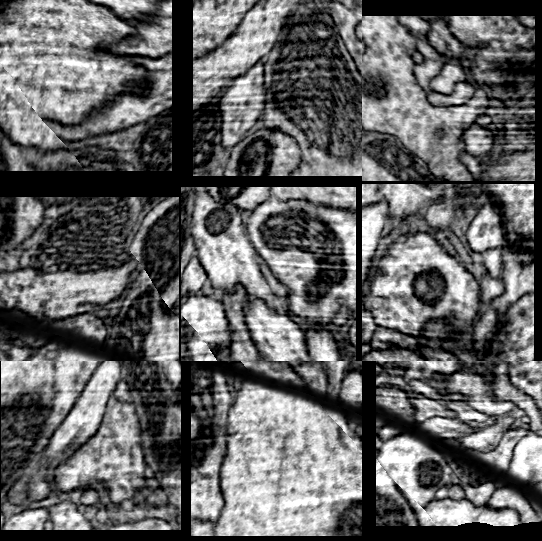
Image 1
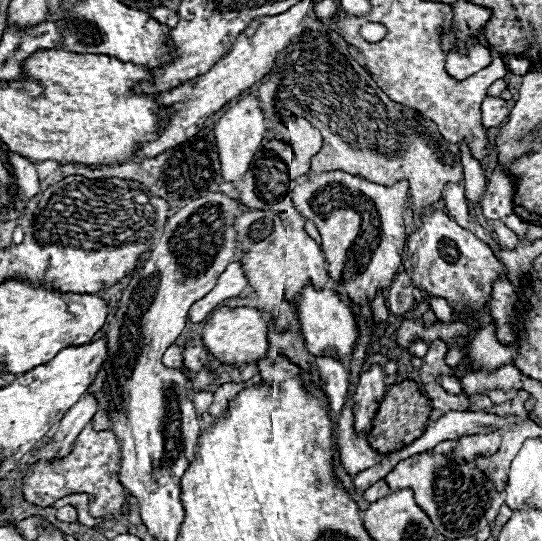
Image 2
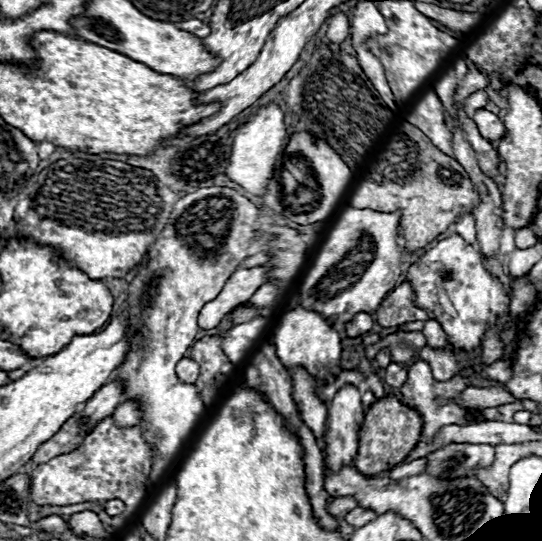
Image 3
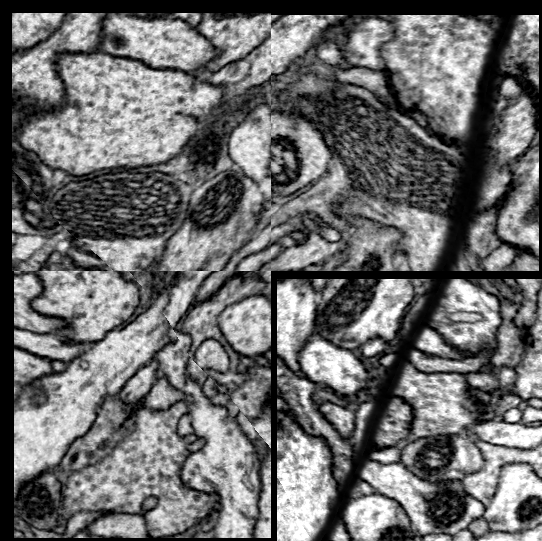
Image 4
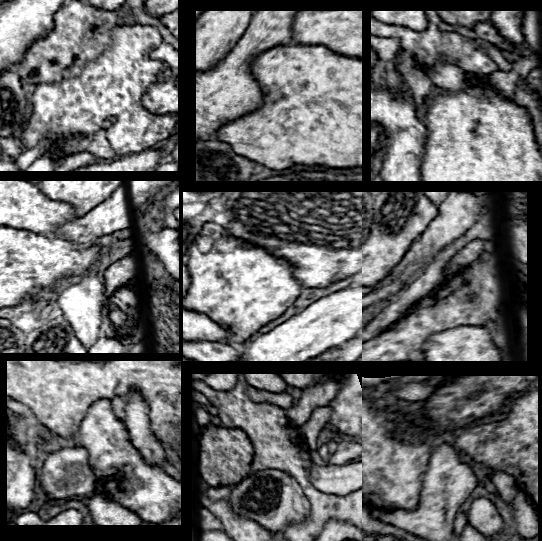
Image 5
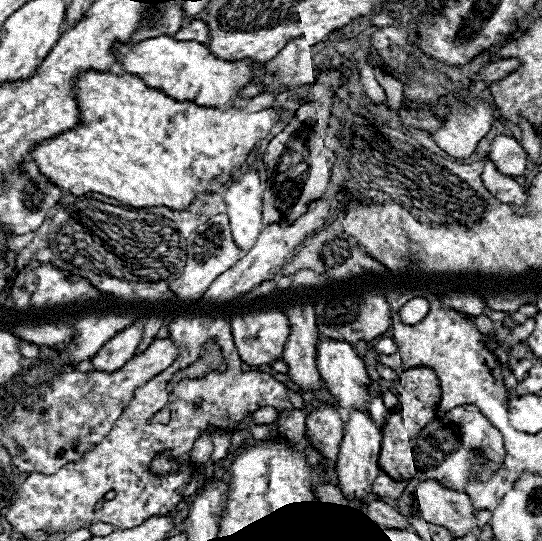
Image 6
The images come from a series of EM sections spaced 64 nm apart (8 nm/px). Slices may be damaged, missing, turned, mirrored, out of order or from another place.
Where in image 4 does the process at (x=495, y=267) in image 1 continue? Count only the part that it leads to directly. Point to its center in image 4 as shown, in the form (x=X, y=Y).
(x=494, y=265)

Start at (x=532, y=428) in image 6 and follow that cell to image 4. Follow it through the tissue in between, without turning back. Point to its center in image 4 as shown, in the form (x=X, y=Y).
(x=513, y=436)

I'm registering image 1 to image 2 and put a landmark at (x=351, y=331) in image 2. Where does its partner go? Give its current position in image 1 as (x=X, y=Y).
(x=310, y=359)

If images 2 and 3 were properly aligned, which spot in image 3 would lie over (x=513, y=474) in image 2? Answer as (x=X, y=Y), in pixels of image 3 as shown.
(x=512, y=476)

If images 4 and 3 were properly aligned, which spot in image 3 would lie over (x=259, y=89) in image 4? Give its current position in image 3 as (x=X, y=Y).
(x=268, y=96)

